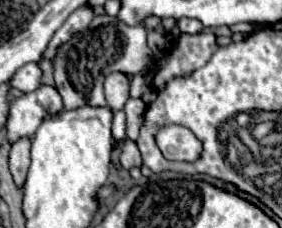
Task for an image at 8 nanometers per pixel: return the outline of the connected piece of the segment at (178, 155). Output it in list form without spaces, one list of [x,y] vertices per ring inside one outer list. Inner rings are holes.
[[[181,125],[163,127],[155,135],[155,141],[161,153],[165,155],[165,159],[169,161],[193,163],[201,157],[201,151],[203,151],[201,141],[187,127],[181,127]]]

